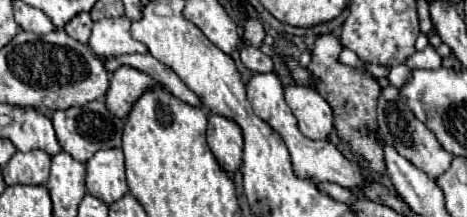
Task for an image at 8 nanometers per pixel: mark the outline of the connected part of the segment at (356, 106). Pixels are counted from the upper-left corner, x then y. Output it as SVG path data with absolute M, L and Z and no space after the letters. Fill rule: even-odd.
M325 34L317 36L315 44L311 48L311 62L307 66L313 84L309 84L313 90L317 90L333 108L335 114L335 130L341 140L345 140L347 148L369 162L369 170L381 178L387 178L387 166L385 166L385 154L383 154L383 142L377 138L377 98L381 94L381 86L373 78L373 74L367 68L353 68L339 62L343 46L337 36Z

